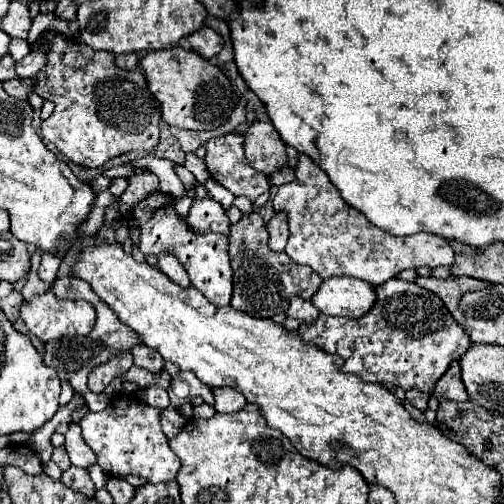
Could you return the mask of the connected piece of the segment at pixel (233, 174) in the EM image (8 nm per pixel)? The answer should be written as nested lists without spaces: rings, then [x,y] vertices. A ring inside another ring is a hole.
[[[231,132],[227,136],[221,136],[221,138],[211,138],[207,144],[207,156],[205,156],[205,164],[207,164],[207,170],[211,172],[213,180],[217,180],[221,186],[225,186],[231,194],[235,196],[245,196],[249,198],[251,202],[263,194],[263,192],[269,192],[269,180],[265,174],[257,172],[245,158],[243,154],[243,134],[239,132]]]

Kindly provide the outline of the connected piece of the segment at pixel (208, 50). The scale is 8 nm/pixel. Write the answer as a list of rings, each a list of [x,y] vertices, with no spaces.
[[[207,26],[199,28],[197,32],[193,32],[193,34],[189,36],[189,42],[191,42],[191,48],[193,48],[197,54],[201,54],[203,58],[207,58],[207,60],[213,58],[213,56],[217,56],[217,54],[221,52],[221,48],[223,48],[221,36],[219,36],[215,30],[207,28]]]

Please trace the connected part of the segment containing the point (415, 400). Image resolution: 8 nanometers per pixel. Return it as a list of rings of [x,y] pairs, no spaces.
[[[411,388],[411,390],[407,390],[407,400],[409,400],[415,408],[425,410],[425,408],[427,408],[427,400],[429,400],[429,394],[425,394],[425,392],[417,390],[417,388]]]

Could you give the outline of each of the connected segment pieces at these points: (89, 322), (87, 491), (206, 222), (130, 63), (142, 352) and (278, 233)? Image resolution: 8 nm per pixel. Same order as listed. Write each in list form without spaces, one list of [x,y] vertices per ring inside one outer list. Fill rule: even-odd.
[[[53,290],[45,294],[35,294],[31,300],[25,300],[21,304],[21,320],[29,328],[31,334],[35,334],[39,340],[53,340],[61,336],[87,336],[93,330],[95,322],[95,308],[87,300],[63,300],[53,294]]]
[[[69,466],[69,468],[63,472],[61,480],[63,480],[63,484],[67,484],[69,488],[75,488],[75,490],[79,490],[81,494],[85,494],[85,496],[89,496],[89,498],[93,498],[93,494],[95,494],[95,484],[93,484],[93,480],[91,480],[91,476],[89,476],[89,472],[87,472],[85,468]]]
[[[203,198],[193,202],[187,218],[185,218],[189,230],[193,232],[217,232],[217,234],[229,234],[229,218],[225,214],[225,208],[215,202],[213,198]]]
[[[123,54],[123,56],[117,56],[117,66],[135,70],[139,66],[139,60],[141,60],[141,54]]]
[[[137,344],[137,346],[133,346],[131,354],[135,358],[135,366],[145,368],[149,372],[161,372],[163,370],[163,358],[155,350],[149,350],[147,346]]]
[[[275,212],[275,216],[267,224],[269,230],[269,248],[275,252],[281,252],[287,244],[289,238],[289,228],[287,228],[287,214],[285,212]]]

